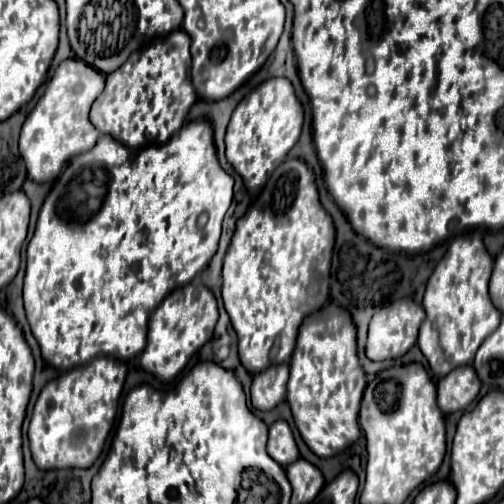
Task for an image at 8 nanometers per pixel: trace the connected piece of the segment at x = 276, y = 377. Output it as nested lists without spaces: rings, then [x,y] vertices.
[[[270,365],[268,369],[256,373],[252,377],[250,399],[252,405],[260,411],[274,409],[286,395],[286,381],[288,381],[288,365]]]

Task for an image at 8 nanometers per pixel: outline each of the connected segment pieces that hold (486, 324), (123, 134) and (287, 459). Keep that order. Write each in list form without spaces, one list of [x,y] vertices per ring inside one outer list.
[[[478,231],[454,237],[444,257],[438,261],[434,273],[426,283],[424,311],[426,319],[420,327],[418,345],[436,377],[448,375],[454,367],[468,365],[474,359],[480,343],[496,331],[500,311],[492,305],[488,295],[488,279],[492,273],[492,255],[482,243]]]
[[[178,29],[168,37],[158,37],[142,51],[134,51],[130,59],[106,77],[102,95],[90,111],[92,125],[106,135],[112,135],[122,145],[142,147],[146,143],[166,143],[182,125],[196,101],[194,85],[190,83],[190,35]]]
[[[276,421],[270,425],[268,433],[268,455],[278,461],[282,467],[290,465],[294,459],[300,457],[296,441],[292,437],[292,431],[286,421]]]

